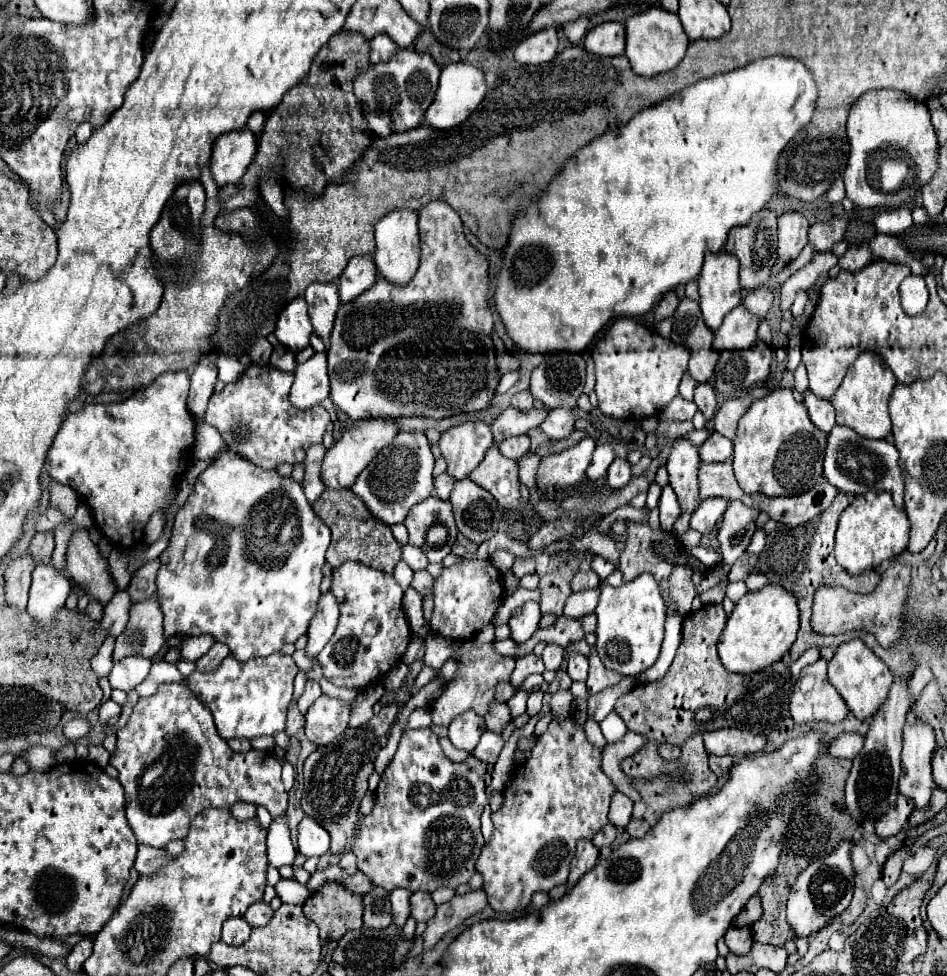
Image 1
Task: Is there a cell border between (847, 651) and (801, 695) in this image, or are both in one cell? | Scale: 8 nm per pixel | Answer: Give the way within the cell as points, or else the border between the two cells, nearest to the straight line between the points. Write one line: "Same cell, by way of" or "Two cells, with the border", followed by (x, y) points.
Two cells, with the border (829, 662), (827, 667), (828, 682), (836, 688), (838, 694), (844, 699), (849, 711)

